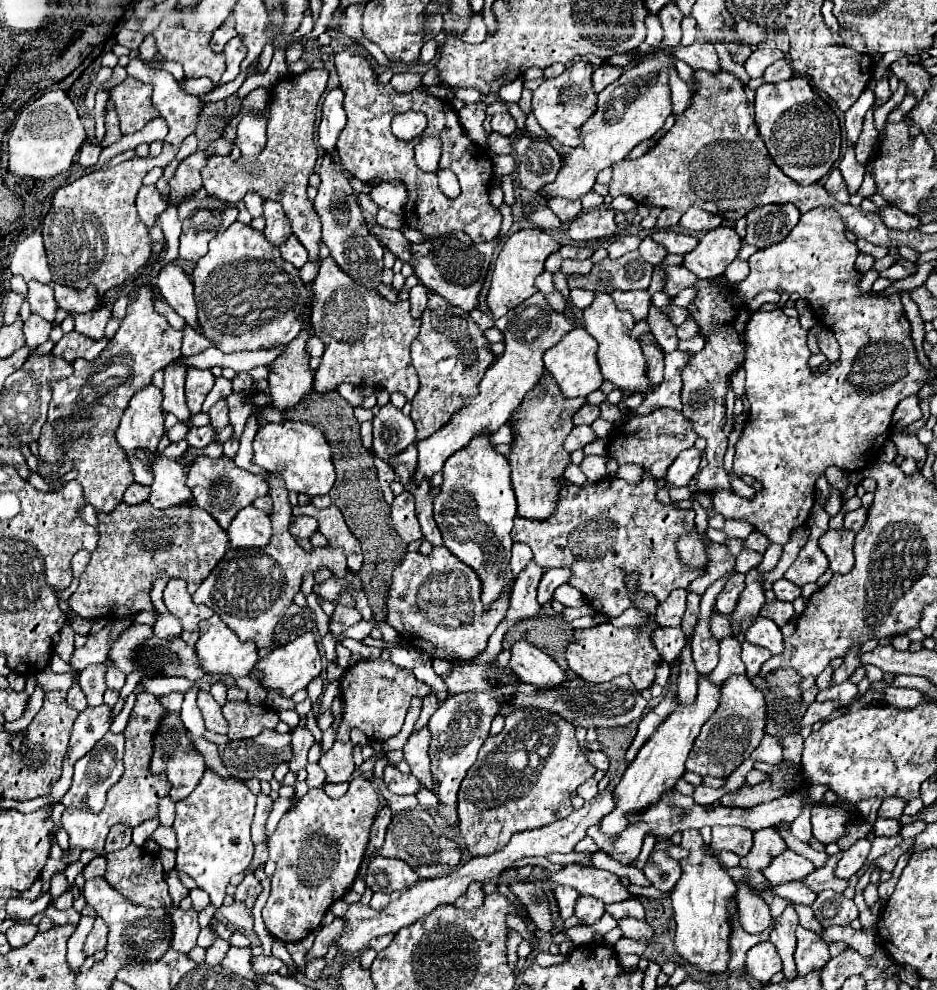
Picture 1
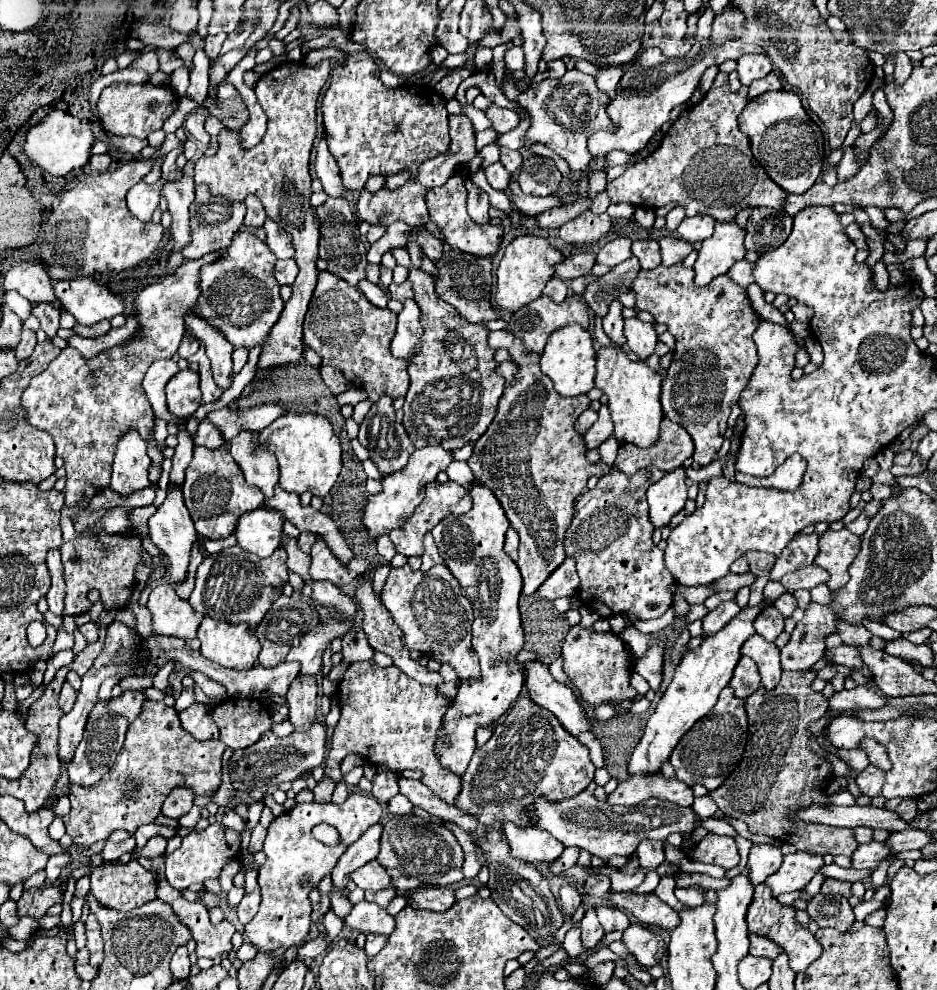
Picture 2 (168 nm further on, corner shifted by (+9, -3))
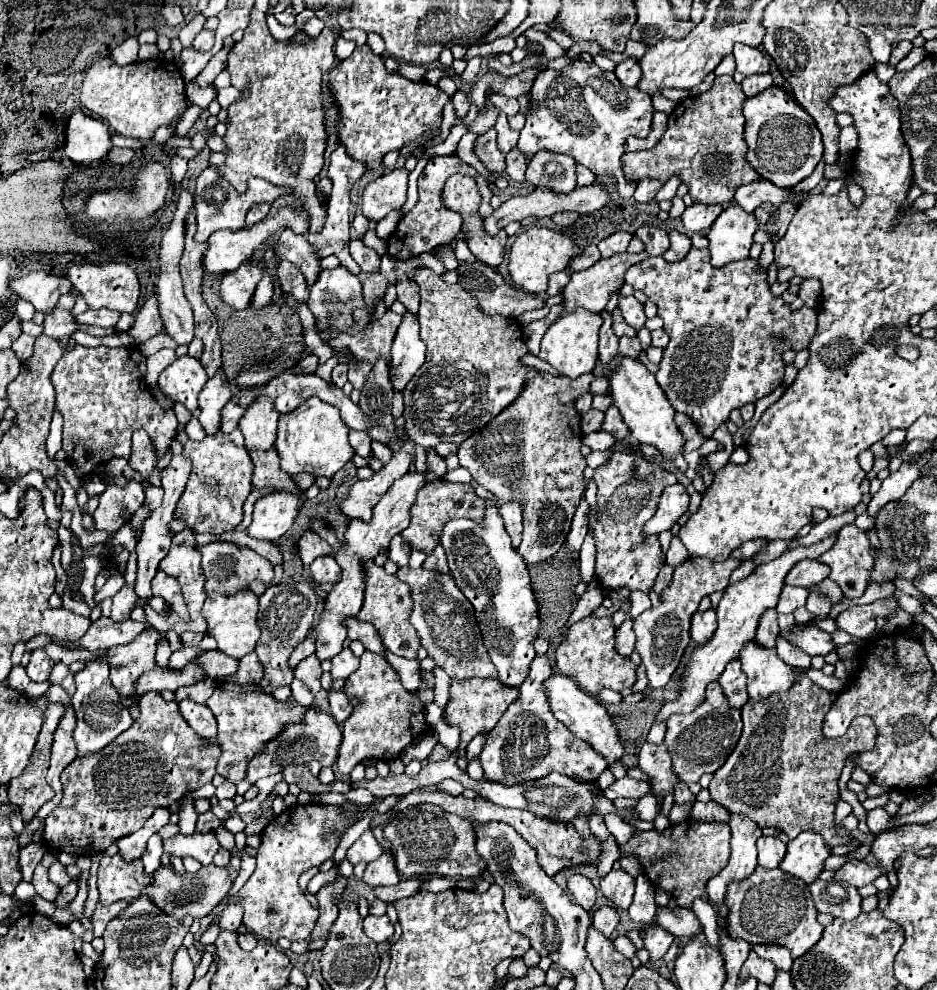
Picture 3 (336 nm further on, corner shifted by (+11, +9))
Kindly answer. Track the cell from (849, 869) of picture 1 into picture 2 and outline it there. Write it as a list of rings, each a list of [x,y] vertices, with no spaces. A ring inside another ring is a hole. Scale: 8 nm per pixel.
[[[868,842],[868,844],[860,844],[858,850],[852,854],[852,868],[858,868],[858,870],[876,870],[878,864],[886,858],[890,858],[892,852],[890,852],[890,846],[886,846],[884,842],[878,844],[878,842]]]

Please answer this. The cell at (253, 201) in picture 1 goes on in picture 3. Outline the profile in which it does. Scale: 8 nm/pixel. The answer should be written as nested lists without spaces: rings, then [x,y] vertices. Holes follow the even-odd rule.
[[[254,204],[254,206],[248,210],[246,224],[248,224],[248,226],[252,226],[252,224],[256,224],[256,222],[264,220],[264,218],[266,218],[266,214],[268,214],[268,210],[270,210],[270,206],[268,206],[268,204]]]

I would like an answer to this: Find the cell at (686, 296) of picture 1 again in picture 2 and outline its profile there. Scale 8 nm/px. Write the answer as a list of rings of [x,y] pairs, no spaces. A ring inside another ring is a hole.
[[[628,318],[624,320],[624,336],[628,340],[628,346],[642,358],[646,360],[658,342],[658,334],[652,324],[640,322],[638,318]]]

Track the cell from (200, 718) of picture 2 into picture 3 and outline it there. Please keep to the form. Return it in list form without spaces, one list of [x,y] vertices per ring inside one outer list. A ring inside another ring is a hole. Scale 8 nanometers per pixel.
[[[186,698],[178,706],[180,706],[182,716],[194,728],[196,734],[200,734],[202,738],[212,738],[212,740],[216,738],[216,718],[206,708],[206,704],[198,704],[198,702]]]

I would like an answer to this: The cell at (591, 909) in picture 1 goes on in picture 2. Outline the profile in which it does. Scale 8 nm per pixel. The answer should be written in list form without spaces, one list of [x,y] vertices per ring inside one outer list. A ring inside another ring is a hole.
[[[590,908],[590,910],[586,912],[586,916],[580,920],[580,928],[582,928],[582,946],[584,946],[586,950],[598,948],[598,944],[600,944],[600,940],[602,940],[602,936],[604,936],[604,930],[602,930],[598,918],[596,918],[594,908]]]

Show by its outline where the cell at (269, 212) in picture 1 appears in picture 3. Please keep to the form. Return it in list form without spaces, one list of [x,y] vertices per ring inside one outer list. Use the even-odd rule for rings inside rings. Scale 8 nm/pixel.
[[[292,230],[280,232],[280,238],[274,244],[274,252],[280,260],[290,260],[292,264],[296,264],[306,276],[308,286],[312,286],[312,282],[318,278],[320,256],[304,236],[296,236]]]

